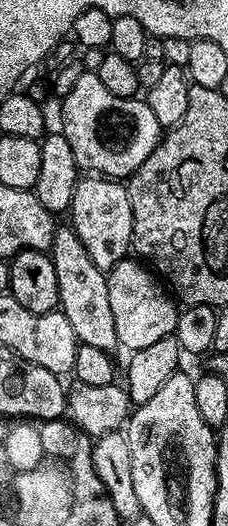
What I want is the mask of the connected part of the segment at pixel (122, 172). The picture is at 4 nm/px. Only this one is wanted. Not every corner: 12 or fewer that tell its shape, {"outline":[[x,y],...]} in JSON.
{"outline":[[85,70],[62,135],[85,173],[127,178],[162,129],[147,99]]}

